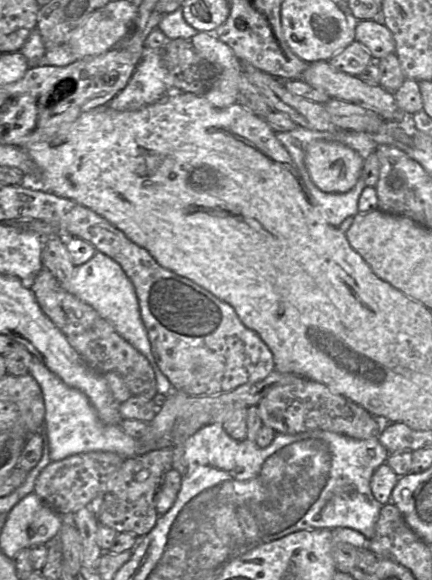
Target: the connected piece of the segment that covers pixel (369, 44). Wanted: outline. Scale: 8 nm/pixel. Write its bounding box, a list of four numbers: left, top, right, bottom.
[355,20,395,61]

